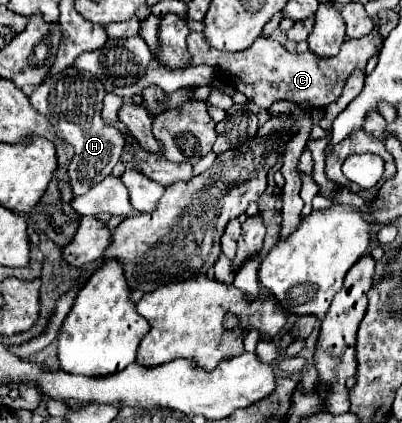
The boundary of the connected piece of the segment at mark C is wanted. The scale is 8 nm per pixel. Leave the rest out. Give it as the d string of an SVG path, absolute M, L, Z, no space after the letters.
M190 33L188 49L194 59L192 65L208 65L218 75L232 77L232 83L236 85L236 89L262 109L270 107L278 99L288 99L288 101L294 101L298 105L308 105L308 107L316 107L316 105L326 107L328 103L332 103L340 97L348 75L352 75L356 69L364 69L368 59L380 53L382 41L384 39L378 33L366 35L358 41L346 39L342 43L340 53L326 61L322 61L320 57L314 57L310 51L302 53L302 55L298 55L298 53L292 55L278 41L274 41L270 37L260 37L246 51L228 53L228 51L218 51L214 47L206 45L206 39L202 37L202 33Z

